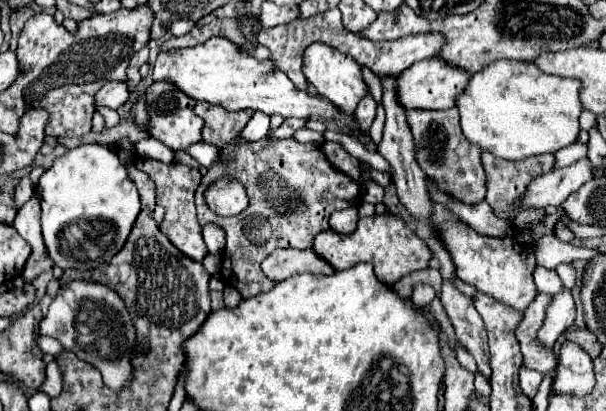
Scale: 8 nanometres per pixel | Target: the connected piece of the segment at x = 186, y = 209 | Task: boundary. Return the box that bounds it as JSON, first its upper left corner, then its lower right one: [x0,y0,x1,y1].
[136,158,208,262]

